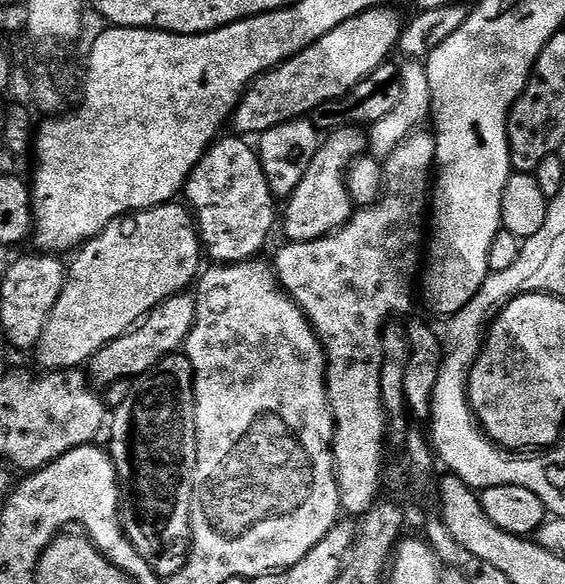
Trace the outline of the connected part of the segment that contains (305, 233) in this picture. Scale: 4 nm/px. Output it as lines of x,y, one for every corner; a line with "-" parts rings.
344,127
338,131
330,131
318,146
311,165
307,165
307,173
303,173
303,181
299,181
292,195
288,196
285,207
285,220
280,220
279,227
285,230
285,239
290,243
306,243
321,239
338,231
355,210
349,200
345,174
356,159
360,159
367,151
367,135
362,128

